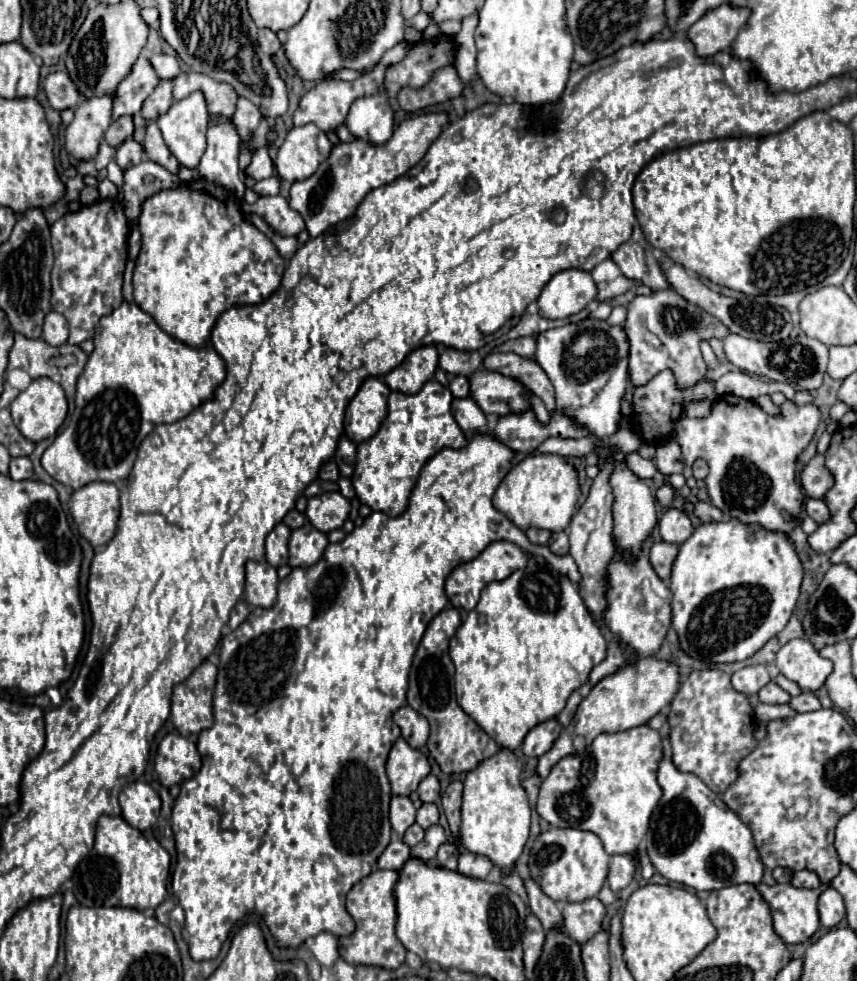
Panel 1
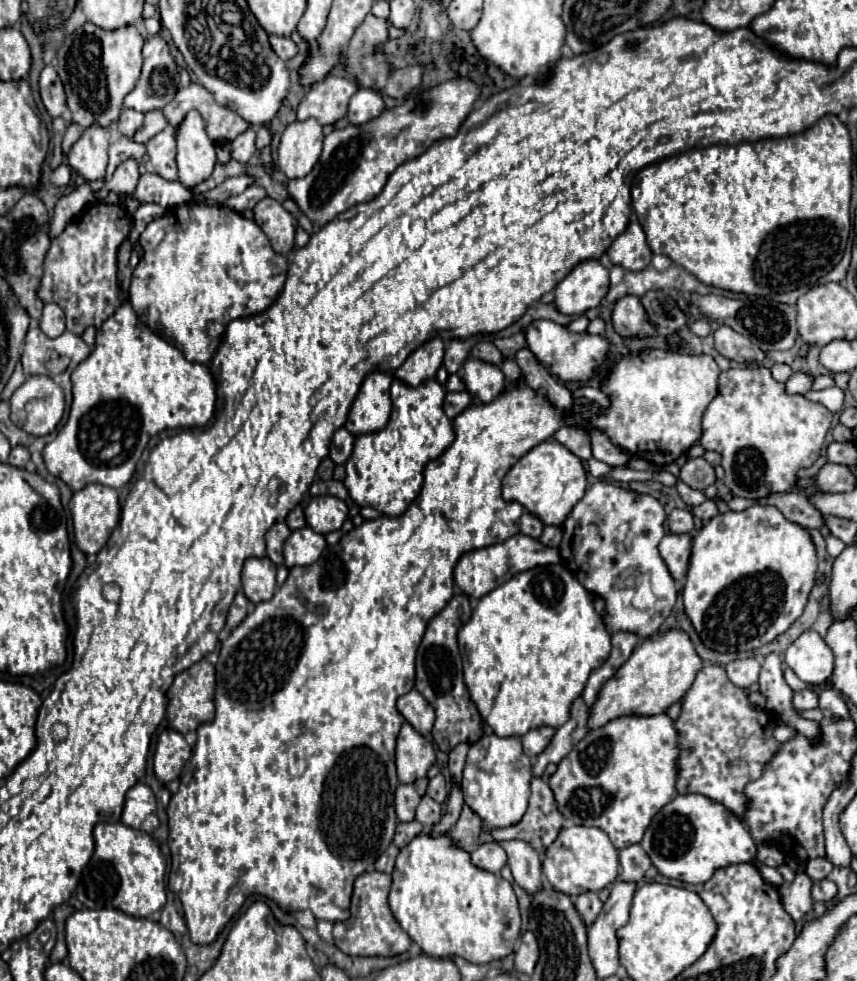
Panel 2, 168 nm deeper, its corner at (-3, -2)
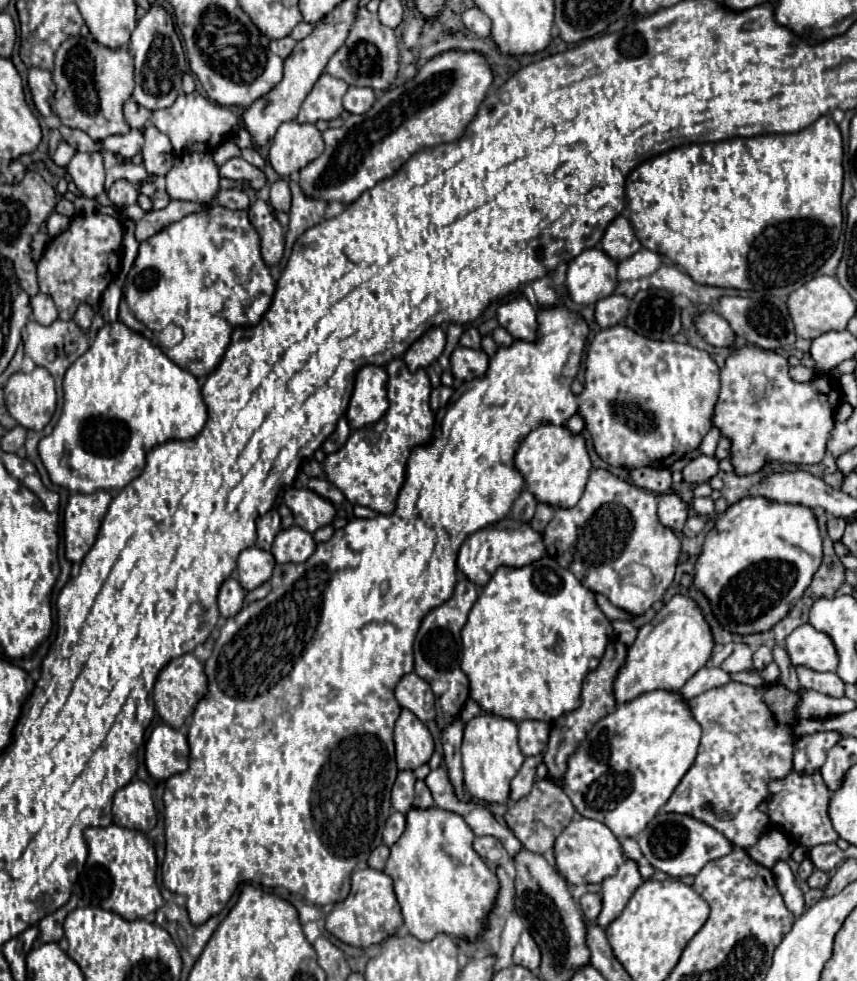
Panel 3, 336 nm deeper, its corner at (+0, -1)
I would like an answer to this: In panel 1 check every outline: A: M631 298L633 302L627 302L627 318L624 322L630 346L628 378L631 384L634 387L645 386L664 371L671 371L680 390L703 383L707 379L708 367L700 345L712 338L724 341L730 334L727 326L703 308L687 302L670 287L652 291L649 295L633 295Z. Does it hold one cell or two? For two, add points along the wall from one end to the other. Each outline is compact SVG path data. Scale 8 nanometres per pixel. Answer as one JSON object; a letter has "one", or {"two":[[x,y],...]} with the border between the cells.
{"A":"one"}

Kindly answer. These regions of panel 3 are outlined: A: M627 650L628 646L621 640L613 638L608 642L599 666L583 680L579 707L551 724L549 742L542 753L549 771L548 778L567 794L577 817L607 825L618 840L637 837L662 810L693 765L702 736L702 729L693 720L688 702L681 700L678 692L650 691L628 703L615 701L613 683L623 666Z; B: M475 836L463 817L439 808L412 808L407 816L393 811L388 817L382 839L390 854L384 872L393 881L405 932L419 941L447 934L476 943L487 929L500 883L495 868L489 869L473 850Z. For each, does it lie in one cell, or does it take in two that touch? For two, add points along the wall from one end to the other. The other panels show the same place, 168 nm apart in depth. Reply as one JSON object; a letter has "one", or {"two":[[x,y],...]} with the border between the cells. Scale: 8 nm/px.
{"A":{"two":[[618,704],[585,734],[584,739],[566,759],[562,774],[550,778]]},"B":{"two":[[406,816],[403,832],[390,848]]}}

